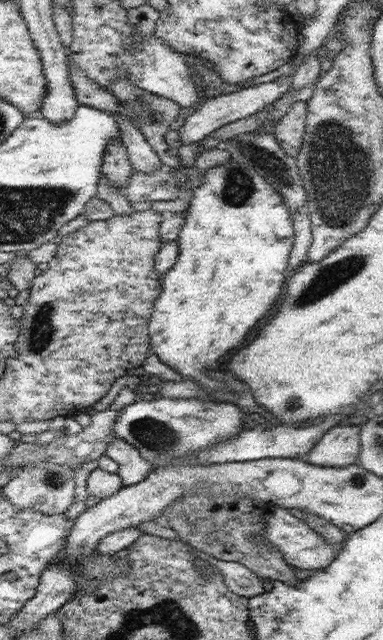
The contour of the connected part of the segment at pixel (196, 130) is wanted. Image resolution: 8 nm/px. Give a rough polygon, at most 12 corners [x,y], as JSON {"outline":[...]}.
{"outline":[[293,75],[208,98],[186,117],[182,144],[246,119],[291,89]]}

